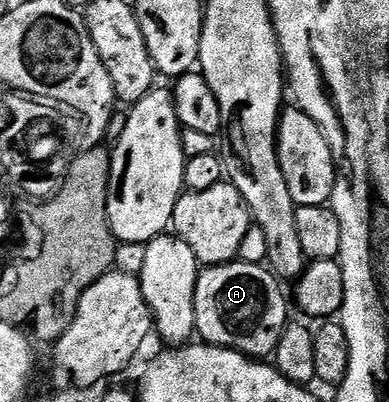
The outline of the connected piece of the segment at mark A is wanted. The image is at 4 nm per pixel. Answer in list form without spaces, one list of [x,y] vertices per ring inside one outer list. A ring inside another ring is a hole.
[[[238,259],[225,263],[224,265],[209,265],[200,268],[199,278],[197,279],[197,289],[195,291],[195,331],[196,334],[208,345],[219,345],[222,349],[236,349],[238,353],[244,353],[246,357],[252,359],[267,359],[272,356],[279,342],[279,336],[283,330],[283,326],[288,324],[287,317],[287,301],[289,305],[289,297],[283,294],[284,286],[278,277],[271,272],[270,268],[263,265],[254,265],[253,263],[245,263]]]

